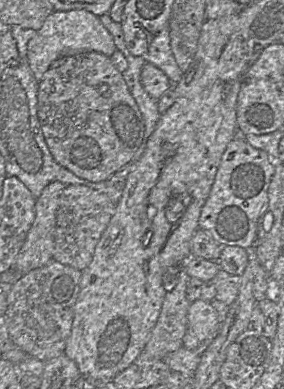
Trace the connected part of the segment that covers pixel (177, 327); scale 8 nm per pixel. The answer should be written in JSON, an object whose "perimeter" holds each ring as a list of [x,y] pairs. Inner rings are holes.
{"perimeter":[[[185,264],[176,286],[166,293],[157,322],[144,346],[143,351],[156,360],[163,360],[183,346],[190,306],[186,297],[189,278]]]}

